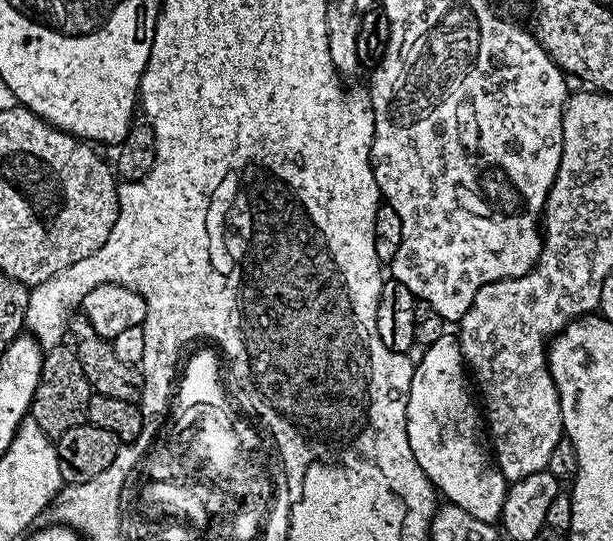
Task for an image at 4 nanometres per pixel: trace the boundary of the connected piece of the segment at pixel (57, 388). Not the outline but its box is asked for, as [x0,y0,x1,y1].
[30,346,94,441]

